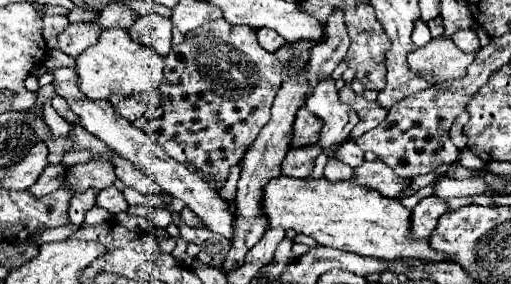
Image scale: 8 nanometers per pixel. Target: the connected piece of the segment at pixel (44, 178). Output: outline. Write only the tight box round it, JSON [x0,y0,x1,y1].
[28,164,66,196]

